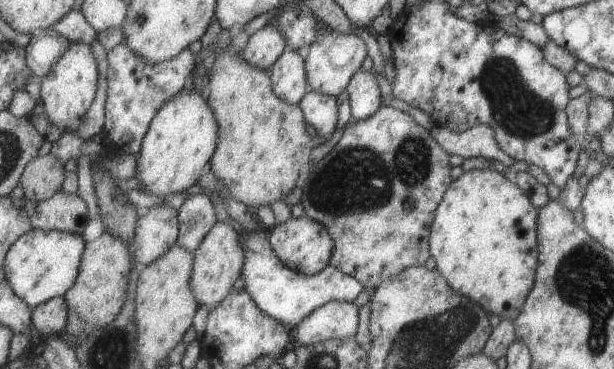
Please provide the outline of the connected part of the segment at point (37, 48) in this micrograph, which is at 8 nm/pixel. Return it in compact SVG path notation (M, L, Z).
M37 29L33 31L27 45L25 45L25 63L31 75L36 79L49 73L51 66L66 49L69 49L71 42L55 30Z

